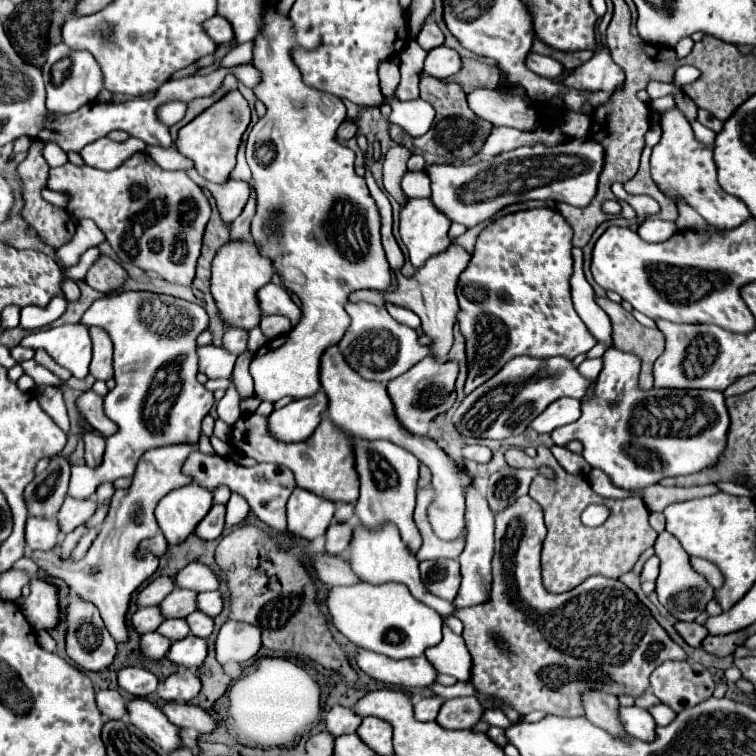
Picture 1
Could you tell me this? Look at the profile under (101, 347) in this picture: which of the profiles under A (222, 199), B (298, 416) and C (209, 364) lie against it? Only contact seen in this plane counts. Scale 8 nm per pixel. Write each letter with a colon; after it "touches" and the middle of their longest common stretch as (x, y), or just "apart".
A: apart
B: apart
C: apart

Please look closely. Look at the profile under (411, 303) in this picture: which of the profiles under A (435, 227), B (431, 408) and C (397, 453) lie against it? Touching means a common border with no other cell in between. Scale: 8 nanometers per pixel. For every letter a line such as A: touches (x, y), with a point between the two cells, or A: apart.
A: touches (432, 255)
B: touches (438, 357)
C: apart

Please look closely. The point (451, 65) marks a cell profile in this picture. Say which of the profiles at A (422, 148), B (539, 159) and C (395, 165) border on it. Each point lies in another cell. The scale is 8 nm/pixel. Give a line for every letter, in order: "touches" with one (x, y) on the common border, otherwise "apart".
A: touches (434, 76)
B: apart
C: apart

